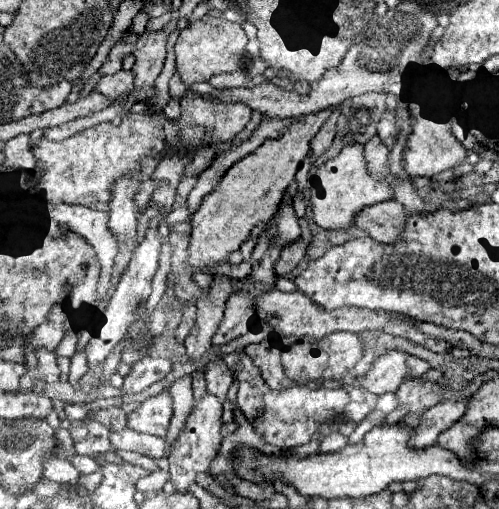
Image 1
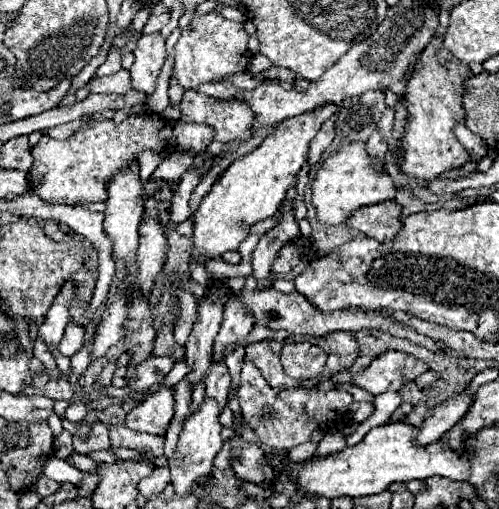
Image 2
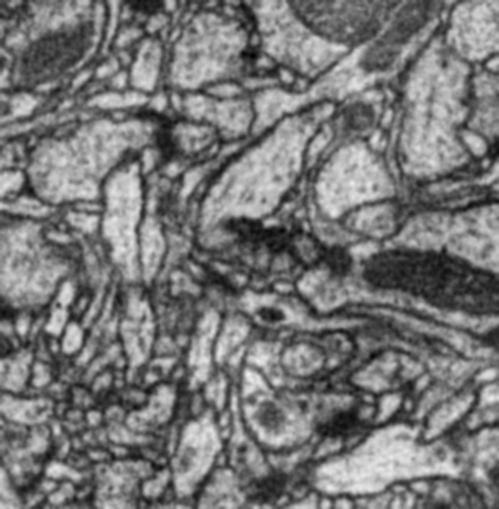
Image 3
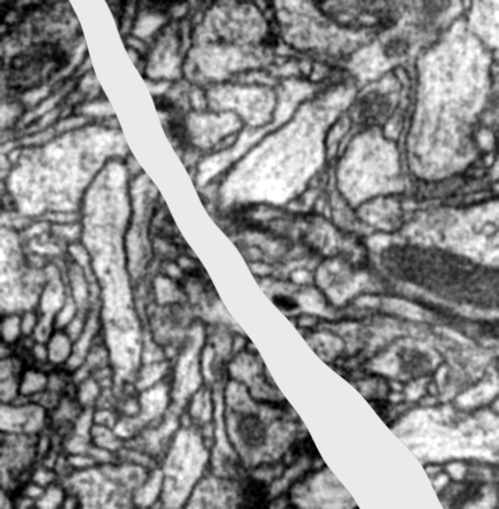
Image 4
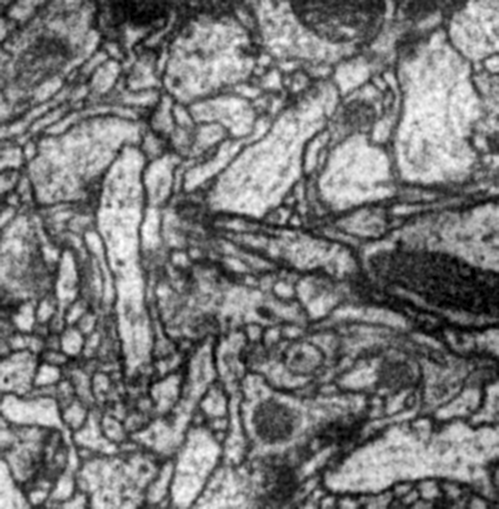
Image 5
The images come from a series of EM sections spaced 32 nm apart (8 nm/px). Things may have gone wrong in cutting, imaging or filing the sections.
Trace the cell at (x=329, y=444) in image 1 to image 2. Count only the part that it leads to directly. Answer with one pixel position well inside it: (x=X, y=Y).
(x=334, y=442)

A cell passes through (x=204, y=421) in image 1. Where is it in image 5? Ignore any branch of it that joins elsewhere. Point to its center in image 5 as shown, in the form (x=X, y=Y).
(x=193, y=465)

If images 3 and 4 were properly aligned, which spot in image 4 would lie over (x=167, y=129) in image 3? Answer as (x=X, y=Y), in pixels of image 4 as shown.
(x=184, y=119)

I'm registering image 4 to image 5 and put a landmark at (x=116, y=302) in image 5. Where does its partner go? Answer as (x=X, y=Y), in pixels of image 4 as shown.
(x=102, y=310)

